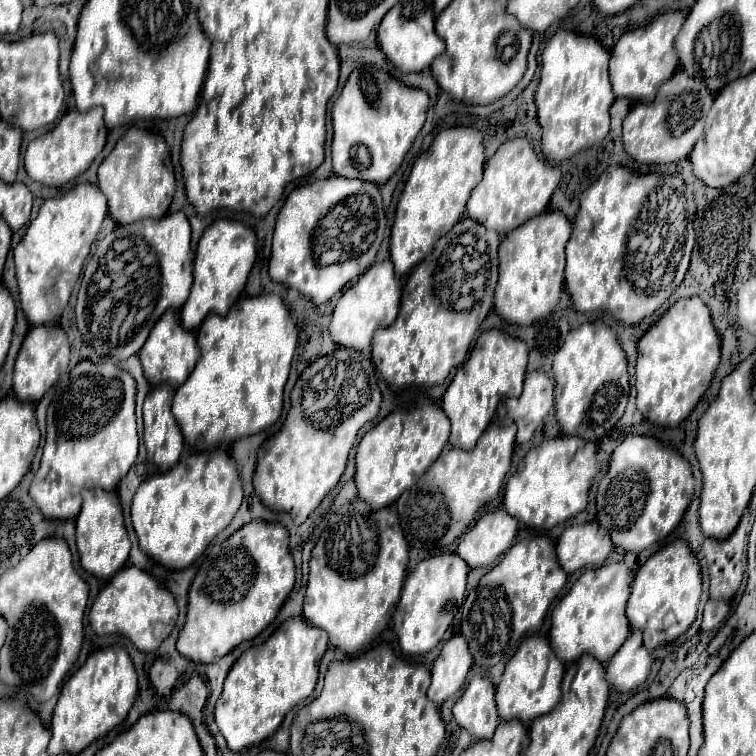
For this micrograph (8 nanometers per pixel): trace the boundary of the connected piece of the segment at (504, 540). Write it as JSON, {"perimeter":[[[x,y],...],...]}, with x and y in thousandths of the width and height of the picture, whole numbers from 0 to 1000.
{"perimeter":[[[667,673],[640,679],[627,697],[622,697],[606,721],[606,734],[619,750],[653,747],[677,721],[685,702],[685,689]]]}

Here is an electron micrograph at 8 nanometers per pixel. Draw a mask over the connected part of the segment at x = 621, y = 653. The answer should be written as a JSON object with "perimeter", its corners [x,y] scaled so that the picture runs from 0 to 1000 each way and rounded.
{"perimeter":[[[836,835],[828,851],[807,872],[802,882],[802,898],[817,914],[839,914],[849,906],[860,890],[862,869],[849,851],[849,837]]]}

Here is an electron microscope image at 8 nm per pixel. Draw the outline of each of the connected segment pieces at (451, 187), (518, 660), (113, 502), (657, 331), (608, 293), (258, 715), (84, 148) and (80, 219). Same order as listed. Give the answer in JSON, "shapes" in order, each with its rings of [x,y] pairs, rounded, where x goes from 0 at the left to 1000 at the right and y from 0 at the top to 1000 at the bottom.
{"shapes":[[[[595,168],[582,173],[569,197],[553,208],[526,263],[519,298],[516,343],[526,366],[540,364],[553,345],[571,332],[574,321],[606,295],[624,250],[638,237],[640,213],[638,176],[627,168]]],[[[701,840],[690,845],[690,853],[677,866],[677,872],[669,877],[664,901],[656,909],[656,933],[659,933],[661,951],[667,954],[685,951],[690,956],[701,956],[712,946],[730,940],[741,925],[743,893],[746,893],[746,880],[733,866],[730,856],[725,853],[720,843]]],[[[138,647],[111,649],[108,657],[111,657],[111,668],[101,687],[101,718],[106,731],[106,747],[130,766],[146,766],[167,747],[172,731],[172,713],[164,700],[159,660],[153,649],[146,652]]],[[[902,396],[862,430],[844,454],[841,538],[868,562],[894,565],[921,538],[952,480],[952,443],[942,430],[937,406],[923,396]]],[[[804,221],[767,261],[767,279],[747,328],[747,382],[767,414],[804,411],[825,433],[860,419],[902,374],[918,327],[918,261],[892,231],[844,231],[825,221]]],[[[378,819],[360,843],[341,856],[323,861],[299,896],[296,914],[286,930],[286,959],[304,993],[323,993],[360,975],[378,943],[410,922],[421,903],[421,877],[434,858],[431,835],[410,829],[402,819]]],[[[124,142],[114,149],[90,147],[66,176],[40,187],[32,205],[34,229],[40,231],[40,237],[66,247],[82,247],[106,229],[111,229],[124,213],[124,208],[132,202],[130,176],[135,168],[135,152],[138,152],[135,142]]],[[[106,242],[82,261],[61,263],[50,287],[40,292],[34,311],[19,329],[19,348],[26,403],[42,433],[77,427],[140,282],[143,274],[135,253],[122,242]]]]}

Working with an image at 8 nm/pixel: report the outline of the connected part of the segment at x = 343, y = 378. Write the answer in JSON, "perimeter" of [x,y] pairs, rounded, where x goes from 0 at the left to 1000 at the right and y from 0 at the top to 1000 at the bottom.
{"perimeter":[[[447,459],[442,467],[423,472],[421,478],[415,478],[402,488],[402,493],[397,496],[397,501],[386,515],[384,530],[386,530],[386,538],[381,544],[381,552],[373,567],[353,581],[341,597],[336,647],[354,673],[384,679],[392,692],[402,692],[407,681],[431,657],[431,652],[447,642],[458,620],[458,610],[474,570],[487,557],[492,557],[503,544],[505,522],[503,522],[503,512],[500,512],[500,501],[497,501],[497,491],[489,478],[489,470],[479,464]]]}

